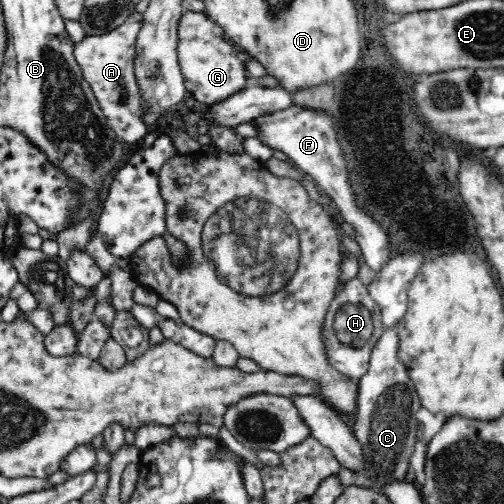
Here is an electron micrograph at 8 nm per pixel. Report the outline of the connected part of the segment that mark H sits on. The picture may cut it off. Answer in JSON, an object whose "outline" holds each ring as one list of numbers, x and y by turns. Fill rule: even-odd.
{"outline":[[357,276,339,284,332,299,322,326,328,363,349,378,360,378,366,374,372,349,384,331,380,308]]}

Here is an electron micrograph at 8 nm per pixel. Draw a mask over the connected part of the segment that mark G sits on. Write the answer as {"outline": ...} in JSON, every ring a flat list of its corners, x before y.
{"outline":[[183,11,178,22,177,57,186,88,198,102,212,106,240,92,248,86,246,77,246,53,238,45,232,46,224,40,224,30,203,12]]}

